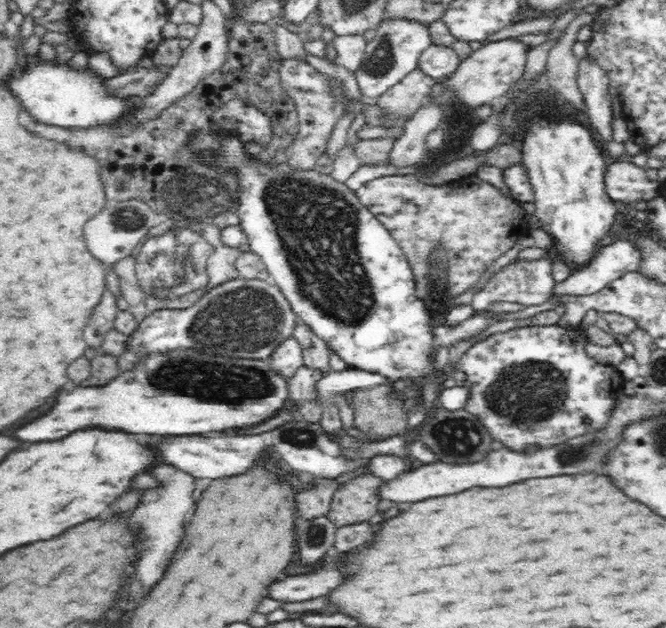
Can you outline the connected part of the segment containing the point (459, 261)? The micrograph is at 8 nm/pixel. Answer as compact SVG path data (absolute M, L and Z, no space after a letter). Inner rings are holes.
M416 174L382 176L364 183L357 189L357 195L397 239L409 258L418 287L429 276L429 253L439 245L452 252L450 289L455 296L471 288L486 266L510 250L517 238L529 229L520 215L520 203L504 197L496 187L478 176L456 188L449 184L427 184Z

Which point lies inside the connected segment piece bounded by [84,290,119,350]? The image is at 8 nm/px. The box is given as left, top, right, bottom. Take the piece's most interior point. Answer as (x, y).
(102, 322)

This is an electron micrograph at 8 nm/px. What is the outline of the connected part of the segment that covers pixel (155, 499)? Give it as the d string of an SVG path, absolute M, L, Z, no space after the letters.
M158 466L152 470L152 474L162 482L162 488L148 490L144 502L134 512L134 522L142 522L142 526L146 526L146 534L150 534L150 550L146 550L142 566L138 566L138 578L144 582L146 590L160 580L162 570L182 536L182 518L192 506L192 492L194 492L194 482L190 475L172 466Z

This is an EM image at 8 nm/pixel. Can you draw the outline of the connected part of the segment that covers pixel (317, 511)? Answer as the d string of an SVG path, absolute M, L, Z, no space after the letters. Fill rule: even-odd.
M322 479L317 487L296 494L296 510L308 520L326 517L335 490L336 485L332 479L326 481Z

